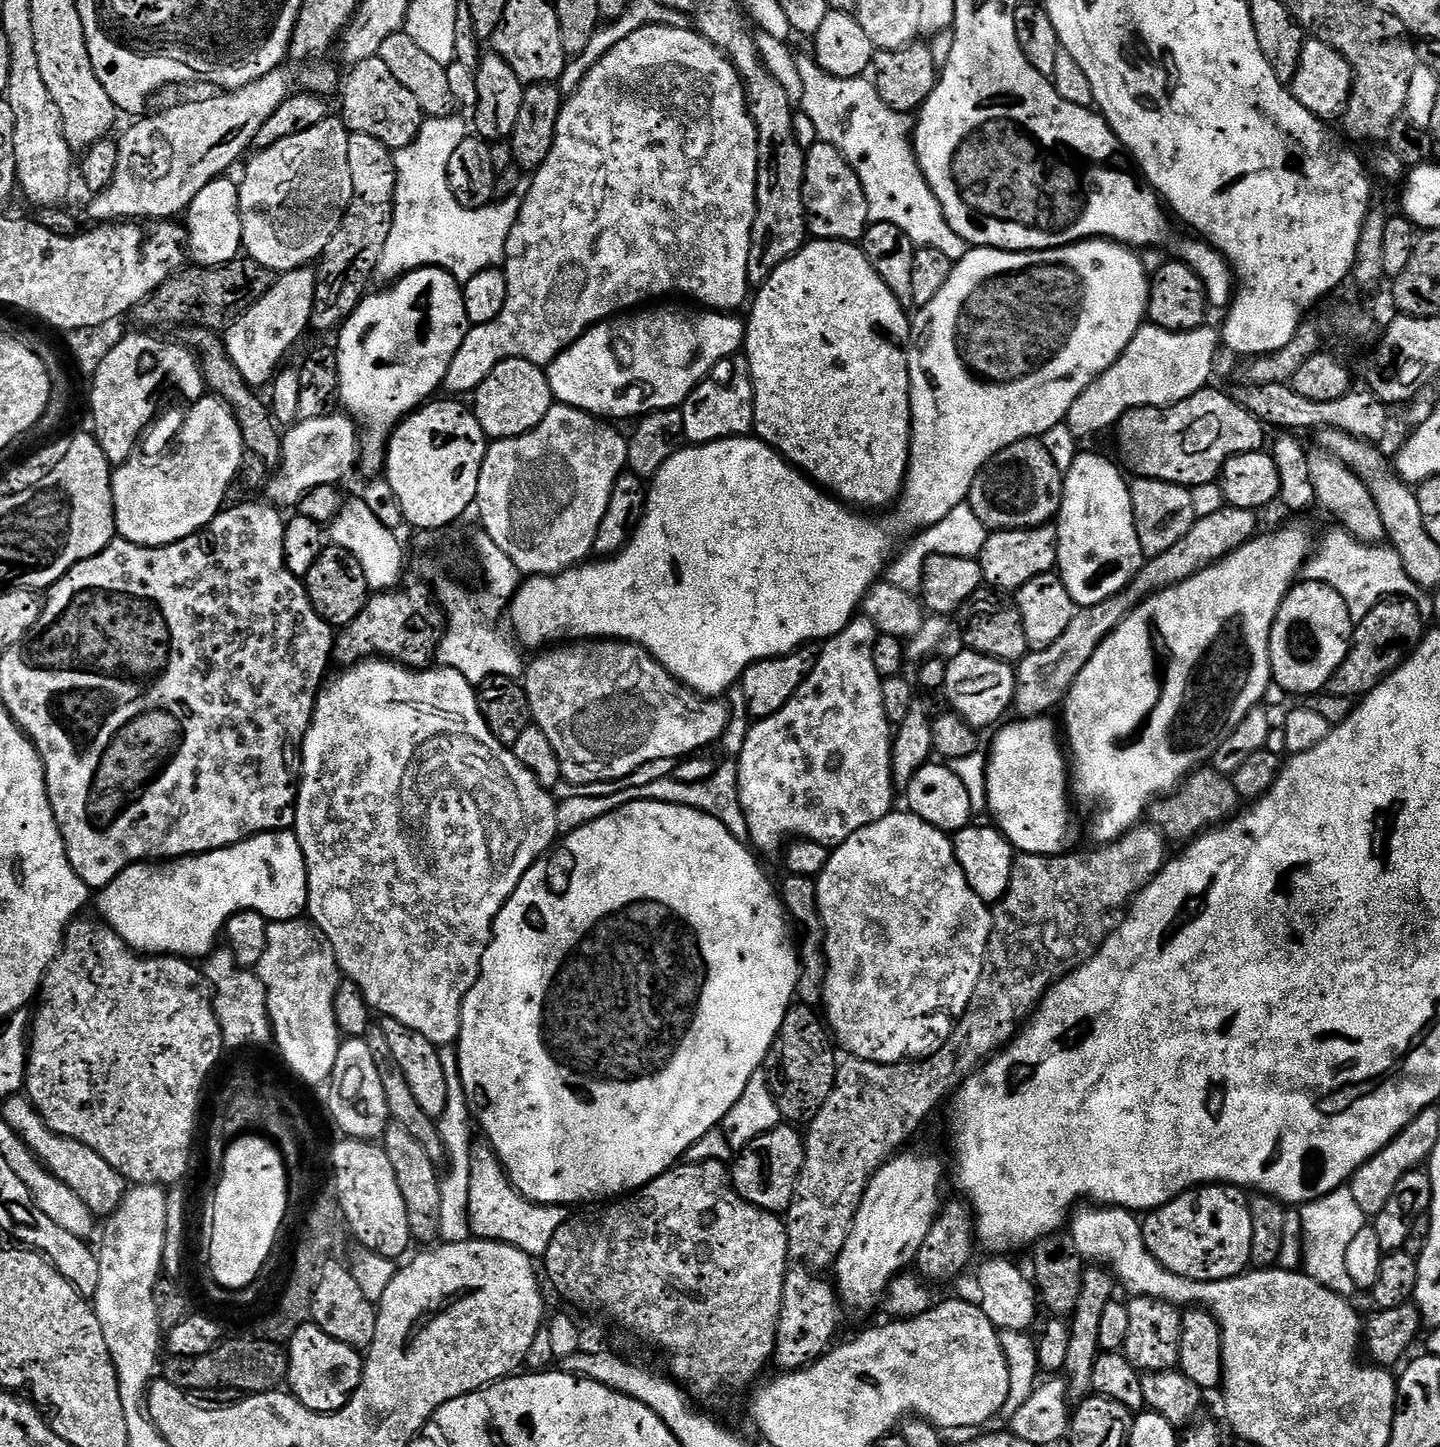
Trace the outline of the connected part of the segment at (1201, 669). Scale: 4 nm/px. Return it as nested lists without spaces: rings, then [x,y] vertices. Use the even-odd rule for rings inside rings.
[[[1280,528],[1277,532],[1257,535],[1243,544],[1238,550],[1231,552],[1225,560],[1210,565],[1206,570],[1194,574],[1194,578],[1186,578],[1178,586],[1170,586],[1166,590],[1156,592],[1139,604],[1121,624],[1094,650],[1094,658],[1086,662],[1082,674],[1074,682],[1074,686],[1064,697],[1062,713],[1067,723],[1066,744],[1070,749],[1070,760],[1074,765],[1074,796],[1084,804],[1096,808],[1100,804],[1100,813],[1092,824],[1092,836],[1097,845],[1111,844],[1112,841],[1124,836],[1131,828],[1145,819],[1154,798],[1163,798],[1176,791],[1182,781],[1197,768],[1207,765],[1212,755],[1232,736],[1247,716],[1265,702],[1264,695],[1268,687],[1273,687],[1272,663],[1270,662],[1270,634],[1272,623],[1293,584],[1297,583],[1302,569],[1308,563],[1314,548],[1314,540],[1308,537],[1304,528]]]

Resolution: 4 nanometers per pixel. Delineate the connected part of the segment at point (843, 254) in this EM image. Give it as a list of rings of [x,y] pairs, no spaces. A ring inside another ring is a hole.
[[[813,239],[811,242],[805,243],[804,247],[799,248],[793,256],[786,262],[782,262],[782,266],[778,266],[778,270],[774,270],[774,274],[770,274],[770,278],[764,284],[759,285],[757,294],[751,301],[750,309],[752,313],[746,316],[746,331],[744,334],[743,351],[746,353],[748,361],[748,370],[752,373],[752,389],[754,390],[754,432],[759,439],[766,441],[774,451],[780,453],[785,460],[789,460],[795,468],[799,468],[813,484],[820,485],[823,491],[833,495],[837,500],[851,506],[856,510],[872,510],[868,508],[884,508],[888,510],[899,500],[901,492],[904,490],[904,479],[908,476],[908,459],[910,458],[910,446],[912,445],[912,383],[910,382],[910,370],[908,369],[908,347],[910,344],[910,316],[903,306],[898,302],[898,298],[894,298],[894,294],[890,294],[890,286],[886,286],[886,282],[882,282],[882,278],[878,278],[878,270],[874,270],[874,266],[870,266],[870,262],[866,258],[863,247],[857,246],[855,243],[846,240],[818,240]]]

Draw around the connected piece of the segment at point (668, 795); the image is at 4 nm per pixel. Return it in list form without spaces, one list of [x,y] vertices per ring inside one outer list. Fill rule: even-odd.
[[[739,763],[724,764],[713,776],[705,780],[652,780],[649,784],[640,784],[637,788],[628,788],[625,792],[612,792],[609,796],[568,796],[556,806],[557,833],[567,834],[618,810],[624,804],[633,804],[636,800],[653,800],[693,808],[710,814],[722,822],[735,836],[743,837],[747,833],[746,818],[742,814],[742,802],[738,792]]]

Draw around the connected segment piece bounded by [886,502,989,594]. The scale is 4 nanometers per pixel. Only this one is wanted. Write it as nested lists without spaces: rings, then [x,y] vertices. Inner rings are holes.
[[[966,502],[959,504],[950,514],[946,514],[946,518],[942,518],[942,522],[938,522],[934,526],[915,533],[915,535],[907,541],[907,544],[909,543],[908,549],[906,549],[904,553],[901,551],[899,555],[887,565],[887,583],[898,586],[898,590],[906,590],[913,594],[919,593],[920,587],[922,586],[924,567],[931,556],[970,557],[977,559],[982,547],[985,546],[988,533],[989,529],[987,529],[984,523],[981,522],[981,519],[974,514],[972,508],[969,507]]]

